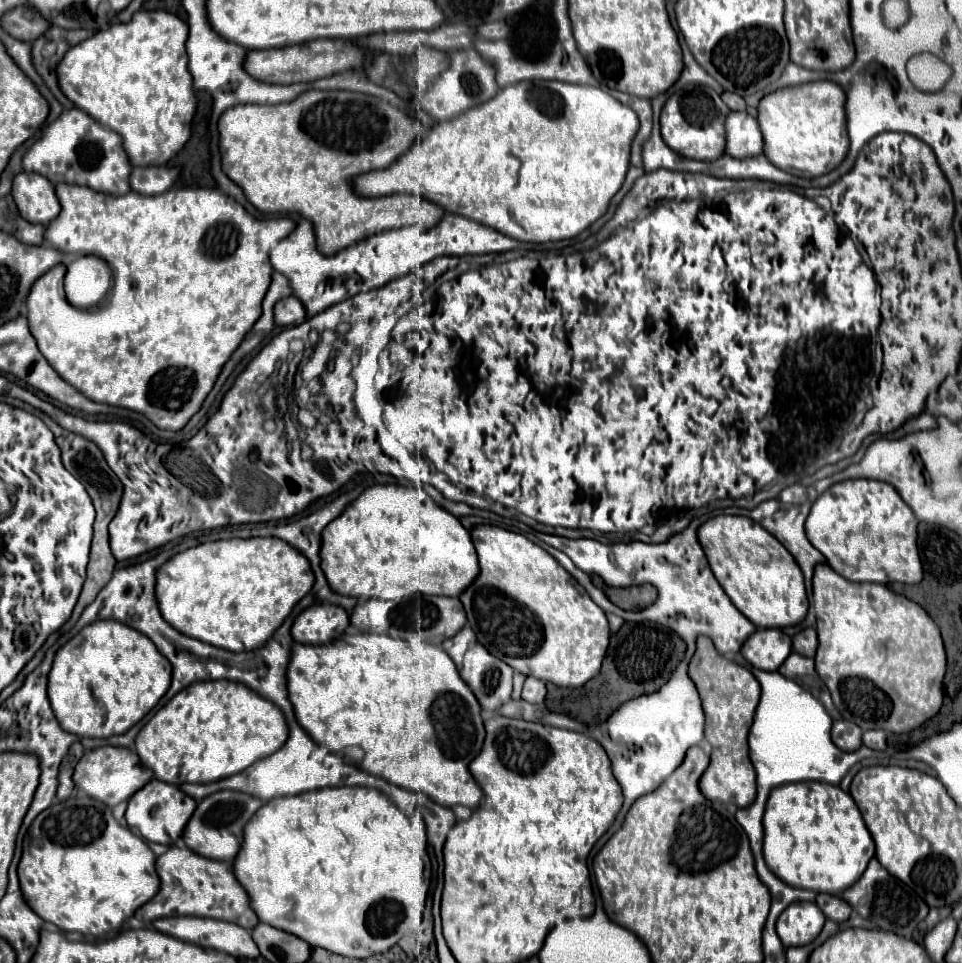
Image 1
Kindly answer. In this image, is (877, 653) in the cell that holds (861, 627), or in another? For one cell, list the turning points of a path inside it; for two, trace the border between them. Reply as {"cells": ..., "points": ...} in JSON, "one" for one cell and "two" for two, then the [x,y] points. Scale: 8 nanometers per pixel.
{"cells":"one","points":[[876,637]]}

